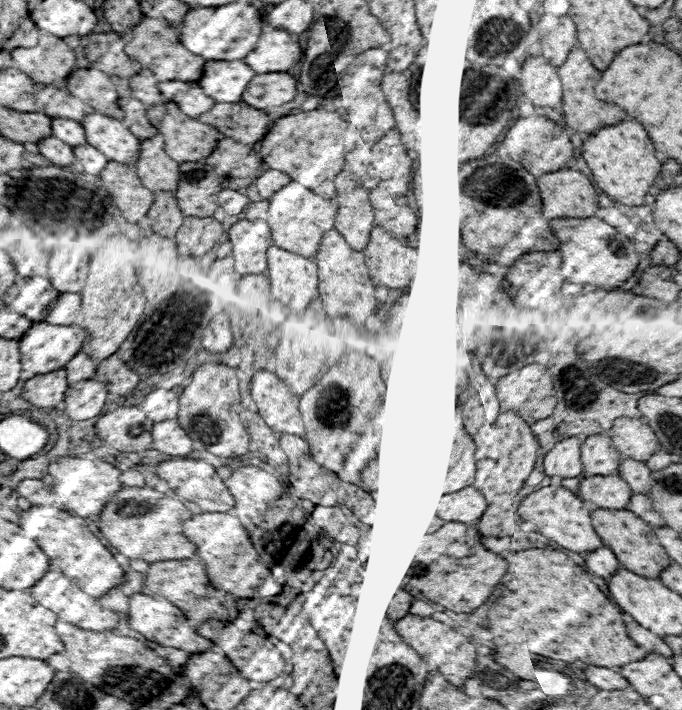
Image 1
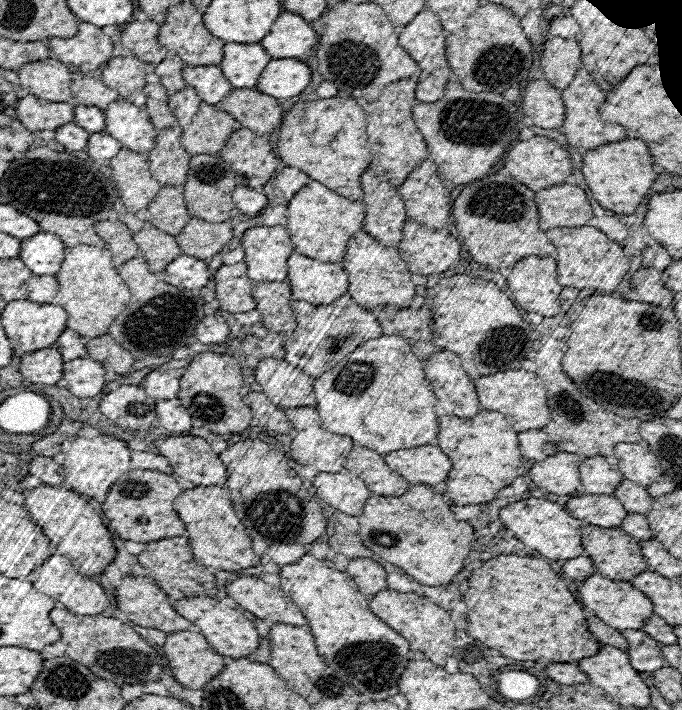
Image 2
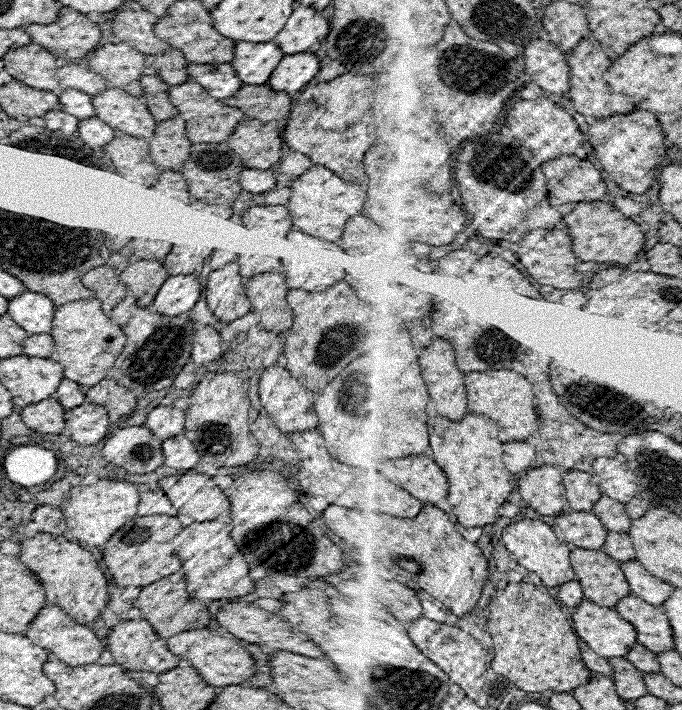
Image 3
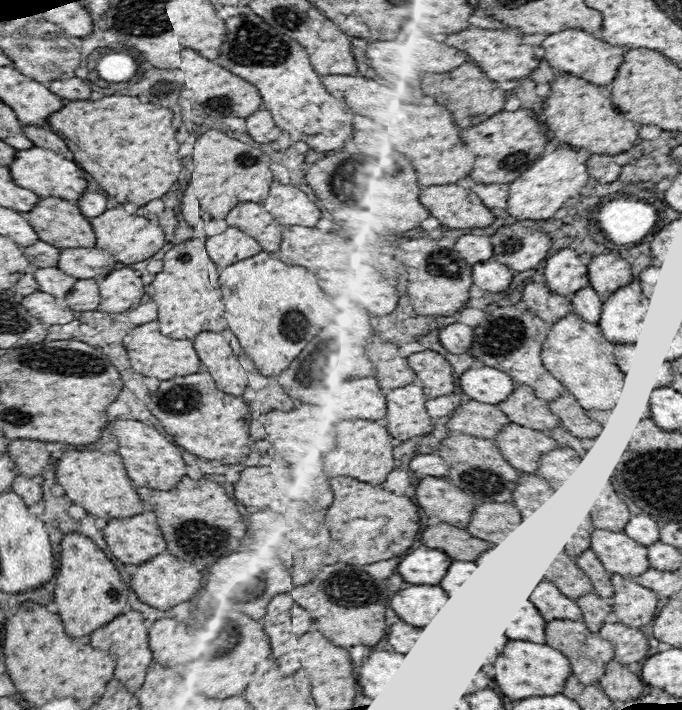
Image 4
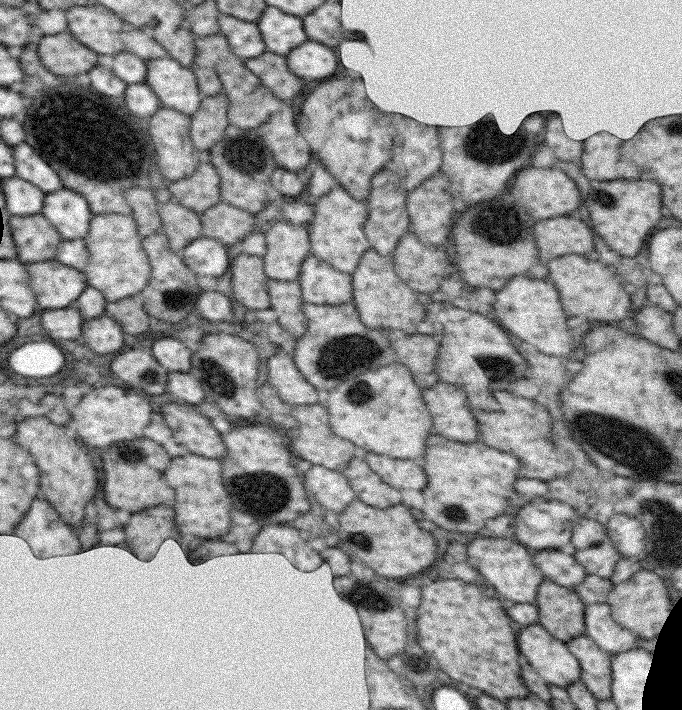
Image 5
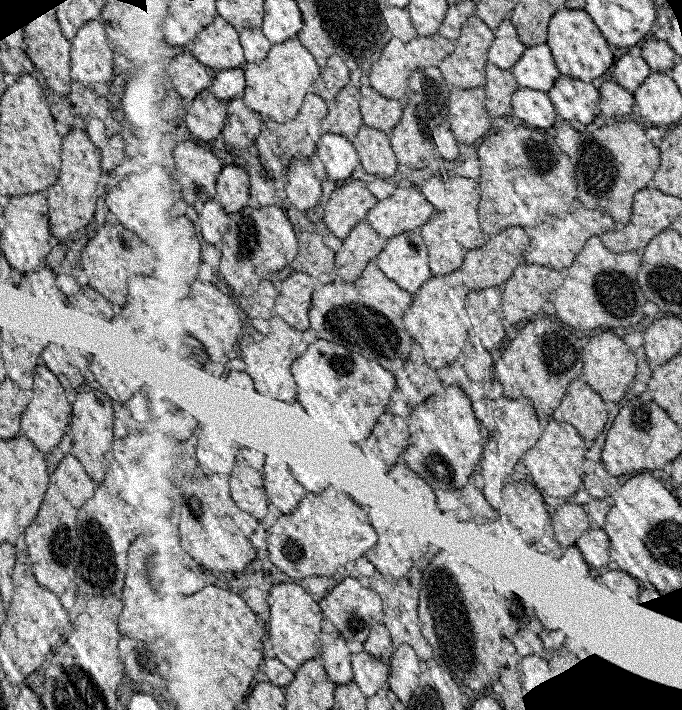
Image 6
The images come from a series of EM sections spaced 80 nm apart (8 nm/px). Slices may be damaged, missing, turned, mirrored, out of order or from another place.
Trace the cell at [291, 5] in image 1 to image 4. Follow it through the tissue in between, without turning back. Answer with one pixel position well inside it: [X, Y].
[404, 638]

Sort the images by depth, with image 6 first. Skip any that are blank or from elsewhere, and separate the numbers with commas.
6, 5, 4, 3, 2, 1

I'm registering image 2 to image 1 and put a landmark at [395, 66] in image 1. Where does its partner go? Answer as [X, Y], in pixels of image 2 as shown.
[427, 98]

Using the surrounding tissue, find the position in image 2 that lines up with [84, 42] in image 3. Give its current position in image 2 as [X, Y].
[96, 55]

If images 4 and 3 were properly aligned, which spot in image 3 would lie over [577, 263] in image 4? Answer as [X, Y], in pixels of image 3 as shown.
[73, 429]

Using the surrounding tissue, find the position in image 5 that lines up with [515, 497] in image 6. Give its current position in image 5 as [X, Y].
[599, 344]

